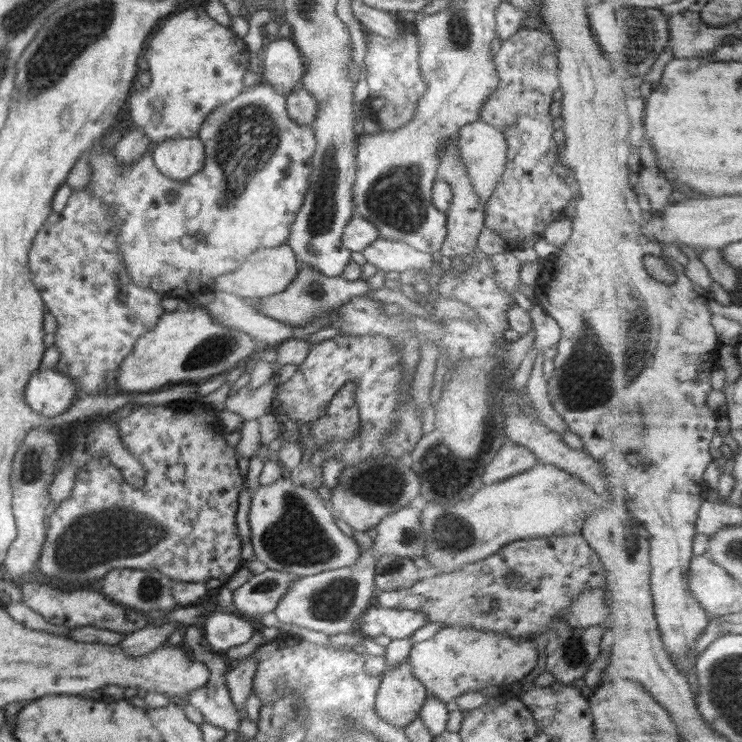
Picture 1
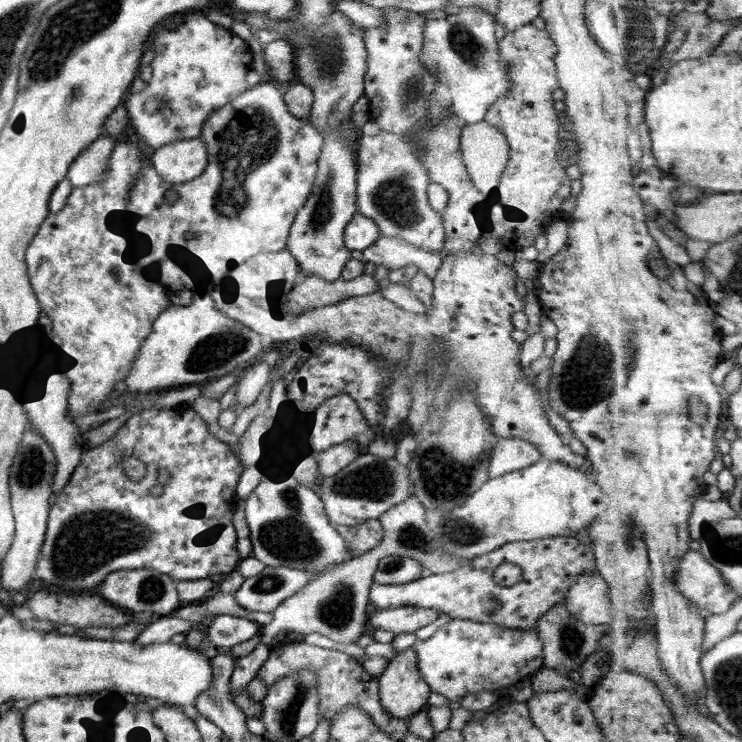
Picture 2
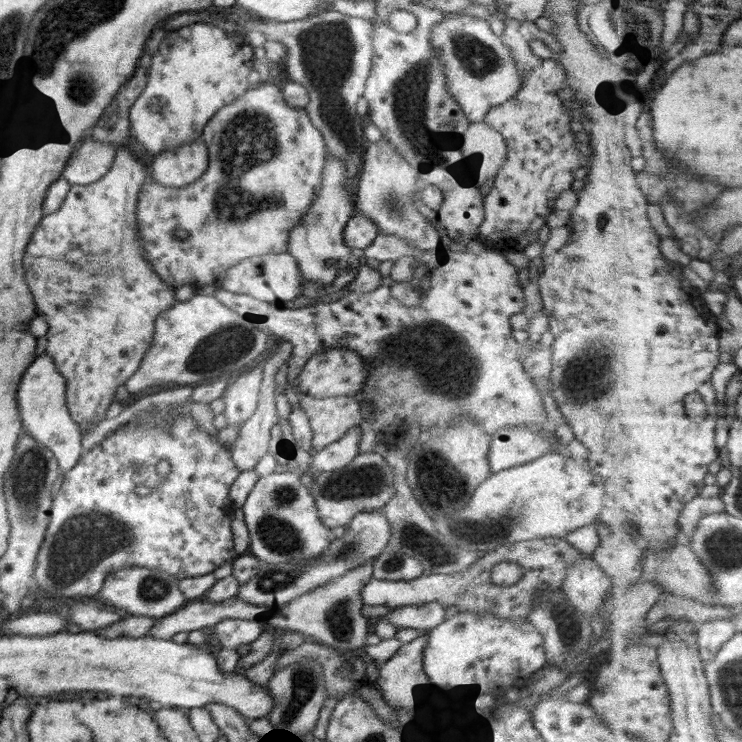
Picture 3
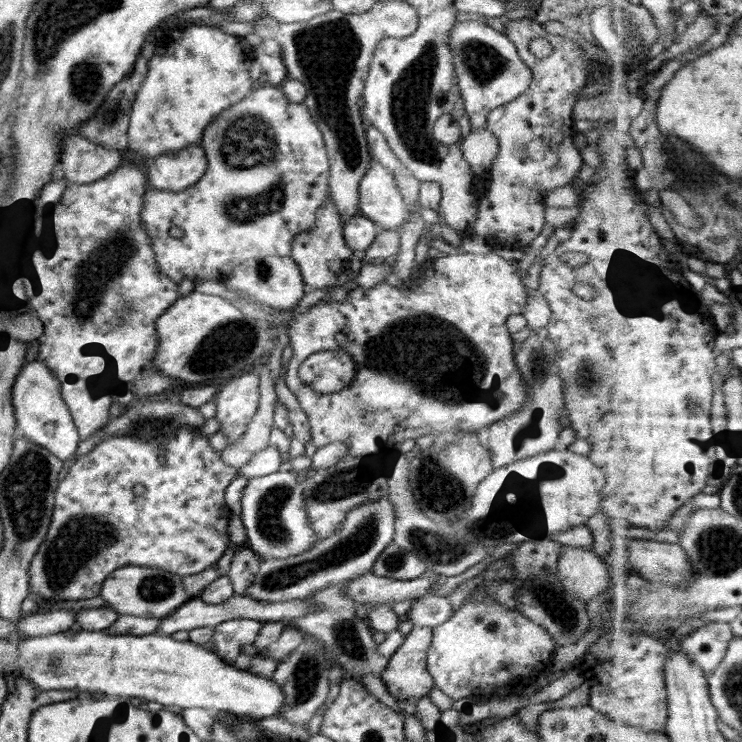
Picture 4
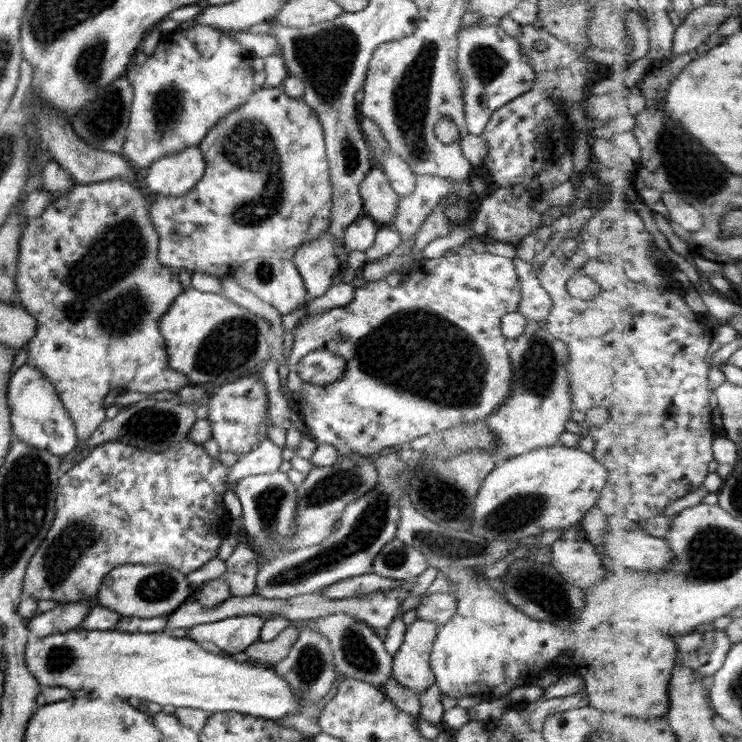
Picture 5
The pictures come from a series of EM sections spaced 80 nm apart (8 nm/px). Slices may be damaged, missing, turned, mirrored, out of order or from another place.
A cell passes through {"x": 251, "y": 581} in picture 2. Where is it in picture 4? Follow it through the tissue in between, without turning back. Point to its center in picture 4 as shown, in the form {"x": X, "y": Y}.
{"x": 368, "y": 530}

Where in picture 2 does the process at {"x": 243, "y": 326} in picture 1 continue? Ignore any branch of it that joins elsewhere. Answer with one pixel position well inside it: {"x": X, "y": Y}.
{"x": 465, "y": 344}

